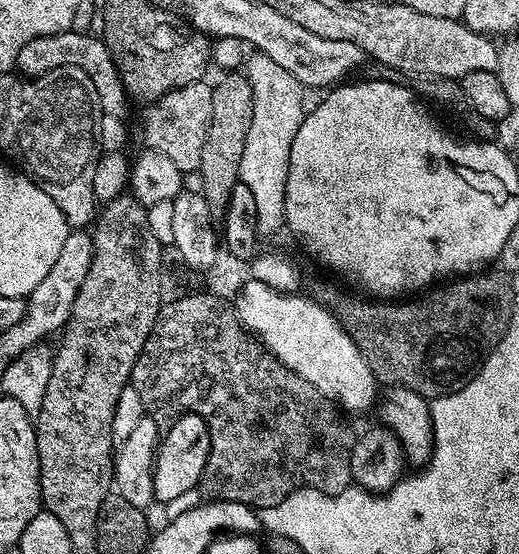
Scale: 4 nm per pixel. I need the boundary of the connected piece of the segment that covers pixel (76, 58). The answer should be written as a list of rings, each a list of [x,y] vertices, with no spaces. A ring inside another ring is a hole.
[[[71,30],[36,38],[32,42],[28,42],[28,46],[24,46],[24,50],[20,50],[16,65],[17,71],[27,77],[37,78],[57,68],[84,70],[84,74],[88,74],[88,78],[92,78],[92,86],[96,86],[98,108],[113,116],[119,115],[118,103],[124,100],[124,89],[118,74],[118,65],[110,57],[105,40],[97,35],[94,35],[95,37],[90,35],[89,31],[76,32]]]

